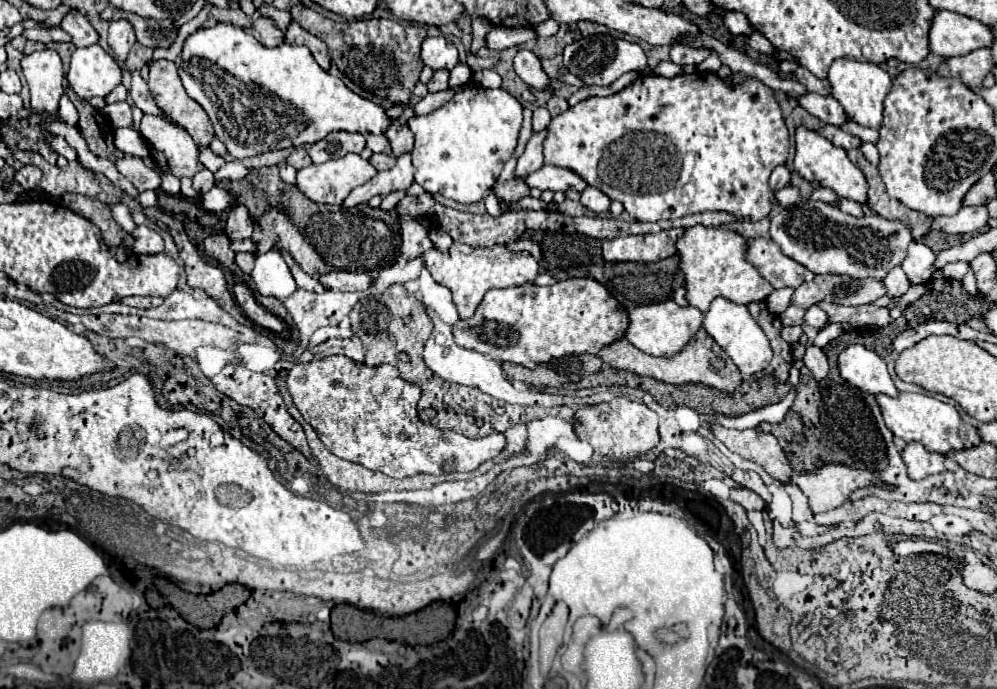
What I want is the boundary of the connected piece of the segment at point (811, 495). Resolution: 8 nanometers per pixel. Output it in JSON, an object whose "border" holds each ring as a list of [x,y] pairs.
{"border":[[[827,463],[807,473],[793,473],[791,481],[805,493],[811,511],[821,513],[843,505],[851,491],[875,483],[875,477],[867,469]]]}

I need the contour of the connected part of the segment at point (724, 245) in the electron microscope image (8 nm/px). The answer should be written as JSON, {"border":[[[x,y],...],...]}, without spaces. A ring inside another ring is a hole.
{"border":[[[695,225],[677,239],[675,247],[681,257],[679,269],[685,275],[685,297],[689,305],[697,307],[701,313],[709,311],[709,305],[715,297],[725,297],[733,303],[747,305],[751,301],[765,301],[773,291],[759,271],[745,261],[745,239],[733,231]]]}

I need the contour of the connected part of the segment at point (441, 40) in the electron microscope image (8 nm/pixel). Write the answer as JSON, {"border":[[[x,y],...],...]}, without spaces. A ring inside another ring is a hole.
{"border":[[[427,37],[421,47],[421,59],[431,69],[453,69],[457,65],[457,49],[445,37]]]}

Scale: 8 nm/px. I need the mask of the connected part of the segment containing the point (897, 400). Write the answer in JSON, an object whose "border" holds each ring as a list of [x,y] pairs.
{"border":[[[899,393],[897,397],[887,397],[887,395],[875,395],[875,401],[881,407],[885,425],[891,429],[893,435],[901,437],[905,443],[909,441],[919,441],[921,445],[925,445],[931,451],[937,453],[947,453],[951,449],[965,449],[965,447],[973,447],[981,441],[981,437],[977,435],[977,431],[963,423],[959,417],[959,411],[949,405],[943,403],[939,399],[933,399],[929,395],[921,395],[921,393]]]}

